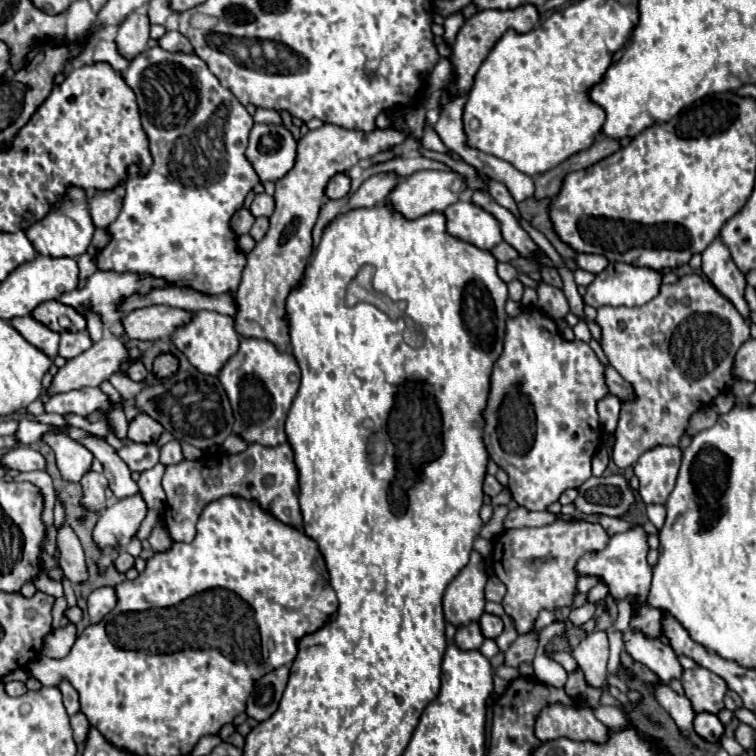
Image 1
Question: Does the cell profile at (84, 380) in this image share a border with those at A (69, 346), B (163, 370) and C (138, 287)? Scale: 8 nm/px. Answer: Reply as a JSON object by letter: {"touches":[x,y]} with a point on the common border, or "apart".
{"A":{"touches":[81,352]},"B":"apart","C":{"touches":[125,348]}}

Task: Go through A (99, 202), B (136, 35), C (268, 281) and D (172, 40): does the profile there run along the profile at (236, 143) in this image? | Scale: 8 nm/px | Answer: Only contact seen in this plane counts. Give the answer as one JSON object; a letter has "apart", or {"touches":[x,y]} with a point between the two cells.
{"A":{"touches":[121,206]},"B":{"touches":[137,55]},"C":{"touches":[241,274]},"D":{"touches":[174,52]}}

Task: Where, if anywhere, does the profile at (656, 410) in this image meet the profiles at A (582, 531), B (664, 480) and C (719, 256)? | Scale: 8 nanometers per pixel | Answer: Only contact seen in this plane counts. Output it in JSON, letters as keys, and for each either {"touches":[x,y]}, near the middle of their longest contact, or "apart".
{"A":"apart","B":{"touches":[653,448]},"C":{"touches":[725,297]}}

